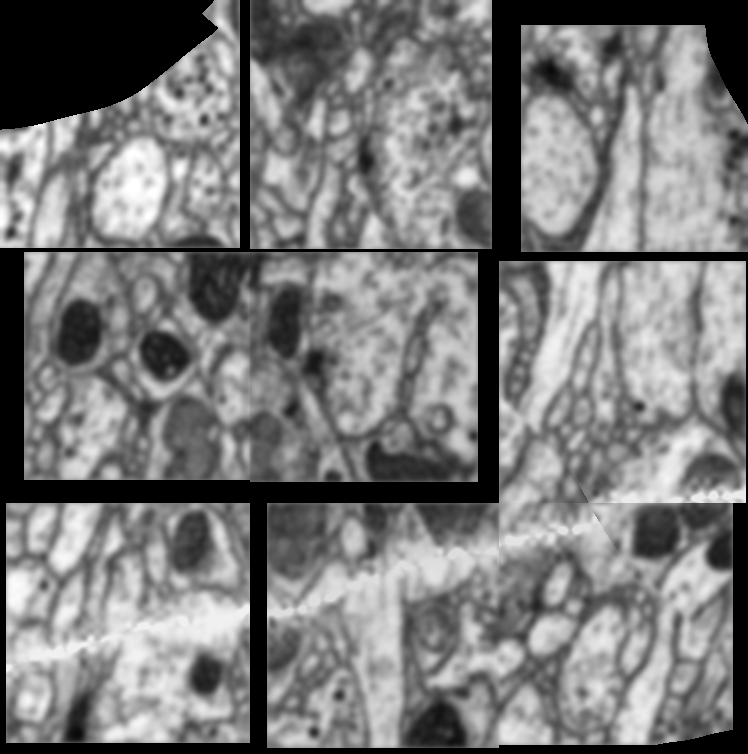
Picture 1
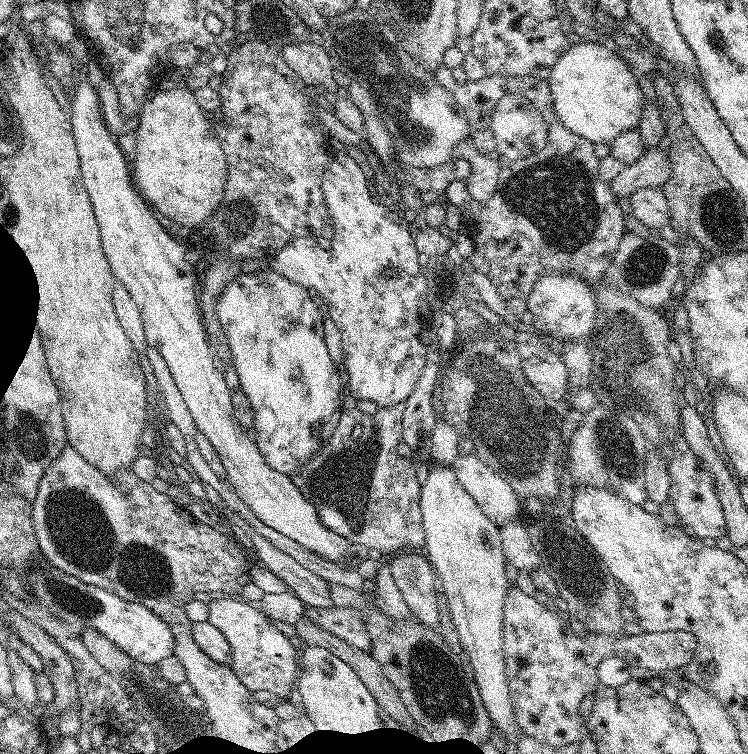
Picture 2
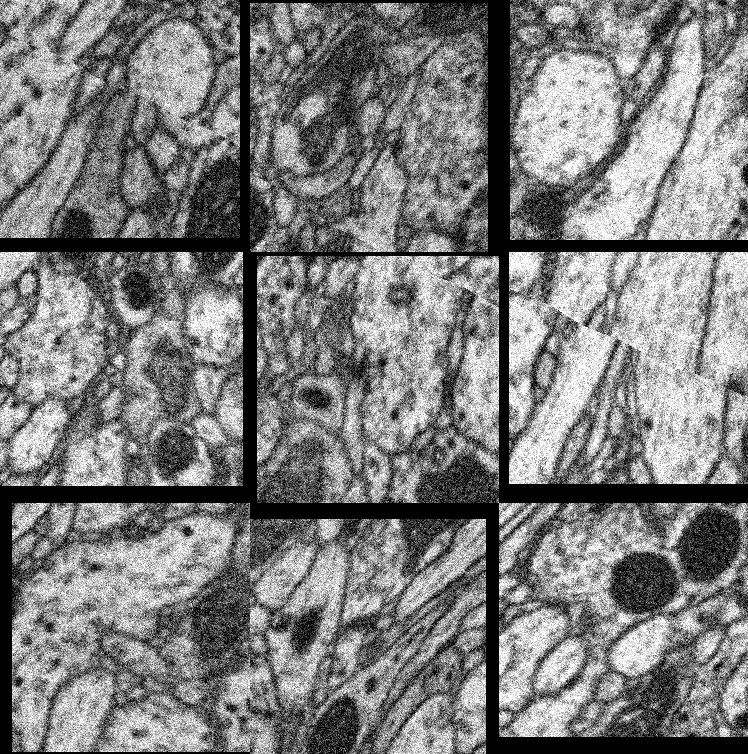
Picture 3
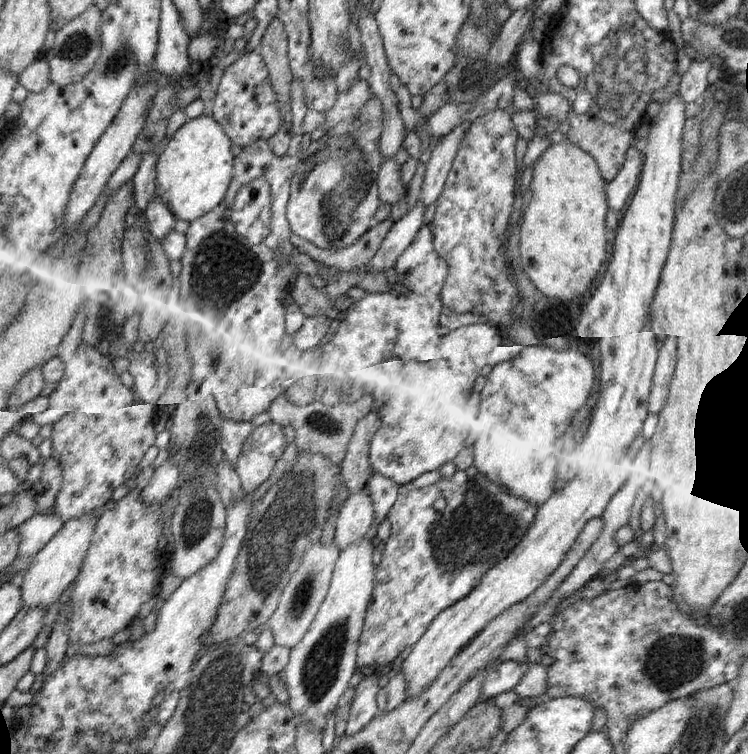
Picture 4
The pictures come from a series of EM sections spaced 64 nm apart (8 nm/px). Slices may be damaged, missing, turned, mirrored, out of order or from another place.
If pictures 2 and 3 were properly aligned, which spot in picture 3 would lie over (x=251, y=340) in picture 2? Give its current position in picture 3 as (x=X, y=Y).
(x=534, y=306)

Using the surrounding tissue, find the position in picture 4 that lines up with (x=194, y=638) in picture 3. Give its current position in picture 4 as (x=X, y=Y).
(x=191, y=719)

